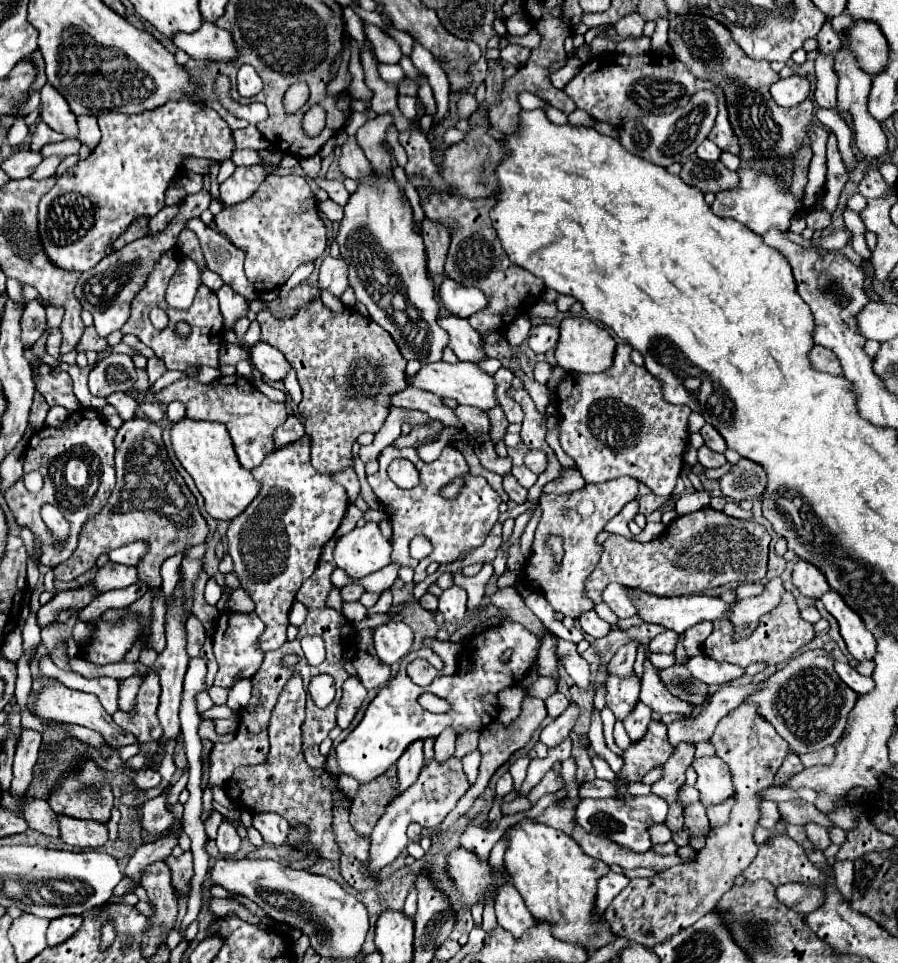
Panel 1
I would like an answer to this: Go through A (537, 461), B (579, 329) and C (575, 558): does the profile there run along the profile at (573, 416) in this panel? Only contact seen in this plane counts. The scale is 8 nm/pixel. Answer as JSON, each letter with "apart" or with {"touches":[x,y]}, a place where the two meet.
{"A":"apart","B":{"touches":[597,372]},"C":{"touches":[615,478]}}

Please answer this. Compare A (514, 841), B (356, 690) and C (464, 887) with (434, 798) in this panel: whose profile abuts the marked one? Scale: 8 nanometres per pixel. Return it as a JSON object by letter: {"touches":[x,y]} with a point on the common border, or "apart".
{"A":"apart","B":"apart","C":"apart"}

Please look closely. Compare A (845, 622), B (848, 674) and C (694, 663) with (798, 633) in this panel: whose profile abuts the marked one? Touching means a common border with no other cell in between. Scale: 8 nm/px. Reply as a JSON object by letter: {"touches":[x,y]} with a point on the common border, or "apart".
{"A":"apart","B":"apart","C":{"touches":[721,661]}}

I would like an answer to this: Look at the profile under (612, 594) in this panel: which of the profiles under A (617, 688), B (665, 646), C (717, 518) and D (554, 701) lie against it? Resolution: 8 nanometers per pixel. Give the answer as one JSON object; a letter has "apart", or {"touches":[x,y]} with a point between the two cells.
{"A":"apart","B":"apart","C":{"touches":[616,583]},"D":"apart"}

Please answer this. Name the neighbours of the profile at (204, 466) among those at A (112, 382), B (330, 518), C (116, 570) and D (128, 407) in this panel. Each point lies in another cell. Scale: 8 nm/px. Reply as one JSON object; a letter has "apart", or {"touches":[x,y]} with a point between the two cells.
{"A":"apart","B":{"touches":[253,499]},"C":"apart","D":"apart"}

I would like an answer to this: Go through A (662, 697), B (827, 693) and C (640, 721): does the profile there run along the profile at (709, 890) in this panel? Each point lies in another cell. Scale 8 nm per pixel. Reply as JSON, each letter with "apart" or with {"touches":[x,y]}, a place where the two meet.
{"A":"apart","B":{"touches":[769,722]},"C":"apart"}

